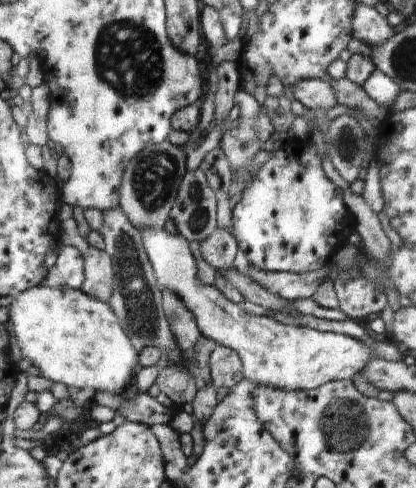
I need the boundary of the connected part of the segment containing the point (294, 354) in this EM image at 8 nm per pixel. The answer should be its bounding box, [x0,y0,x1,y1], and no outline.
[139,227,375,391]

